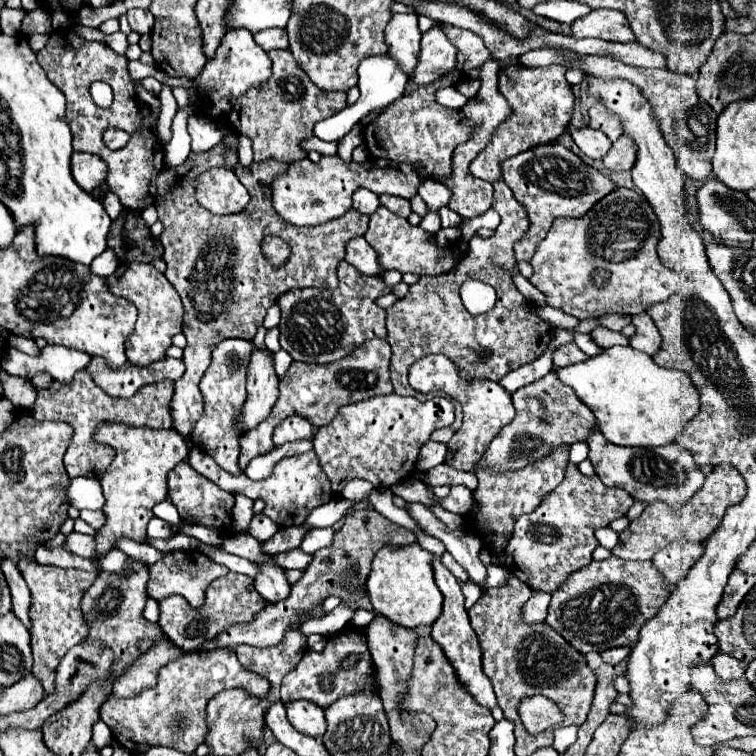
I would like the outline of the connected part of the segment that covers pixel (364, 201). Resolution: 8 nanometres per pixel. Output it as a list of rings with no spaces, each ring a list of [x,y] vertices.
[[[358,189],[358,191],[354,191],[354,203],[352,203],[352,207],[356,209],[356,211],[360,211],[360,213],[364,213],[364,215],[372,215],[378,207],[380,207],[380,203],[378,203],[378,195],[374,195],[372,191],[366,191],[366,189]]]

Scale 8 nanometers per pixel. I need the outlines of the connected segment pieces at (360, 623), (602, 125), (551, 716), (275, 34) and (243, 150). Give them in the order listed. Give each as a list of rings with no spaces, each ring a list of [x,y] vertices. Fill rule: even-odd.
[[[358,609],[358,611],[356,611],[356,615],[354,615],[354,619],[352,619],[352,625],[354,625],[354,627],[366,627],[374,617],[376,617],[376,613],[374,613],[374,611]]]
[[[596,101],[596,103],[590,107],[588,115],[590,115],[588,127],[602,131],[612,143],[618,141],[618,137],[624,133],[622,121],[620,121],[612,111],[606,111],[606,107],[604,107],[602,101]]]
[[[540,695],[522,699],[518,703],[518,715],[520,715],[526,731],[532,733],[532,735],[542,733],[548,727],[554,727],[564,719],[560,707],[554,701],[540,697]]]
[[[264,29],[260,33],[254,33],[254,41],[264,49],[288,49],[288,35],[286,29]]]
[[[238,135],[238,159],[242,165],[250,165],[252,159],[252,141],[246,135]]]

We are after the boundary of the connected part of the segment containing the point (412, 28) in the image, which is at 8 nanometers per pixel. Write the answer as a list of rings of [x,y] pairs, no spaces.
[[[400,13],[390,19],[386,27],[386,43],[390,55],[400,63],[400,67],[410,73],[418,61],[420,49],[420,29],[416,13]]]

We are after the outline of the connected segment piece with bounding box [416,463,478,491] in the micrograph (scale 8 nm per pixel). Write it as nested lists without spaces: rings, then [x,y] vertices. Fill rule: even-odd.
[[[442,463],[438,467],[432,467],[430,471],[416,471],[416,477],[424,483],[430,483],[430,487],[436,487],[436,485],[464,485],[472,491],[478,487],[478,481],[476,481],[474,473],[458,471],[458,469],[454,469],[446,463]]]

